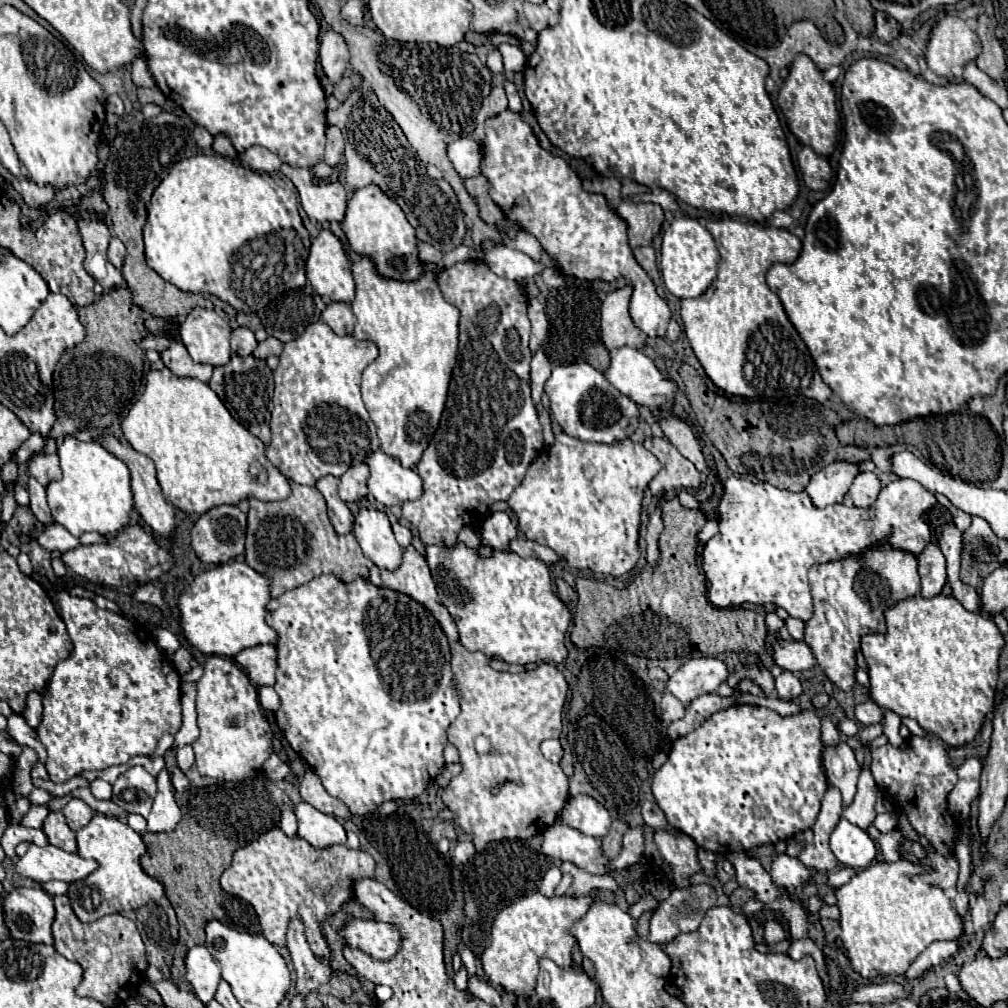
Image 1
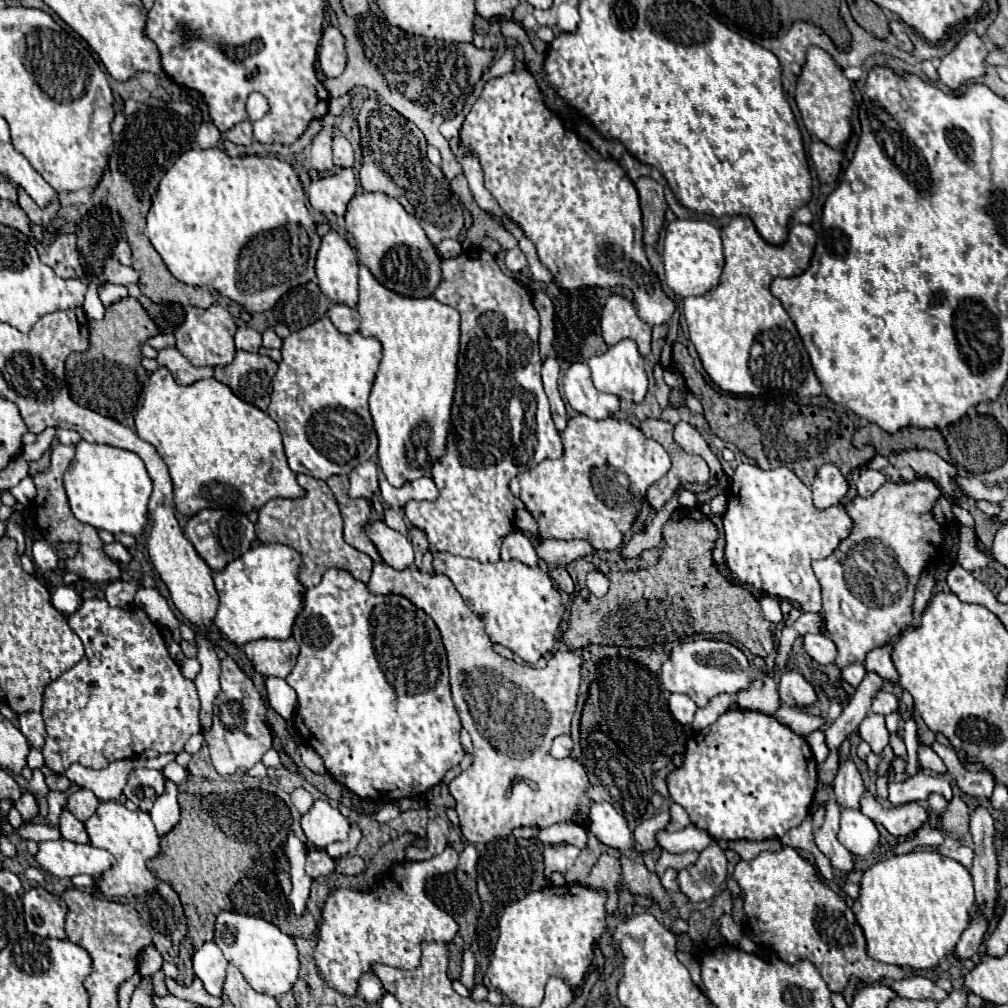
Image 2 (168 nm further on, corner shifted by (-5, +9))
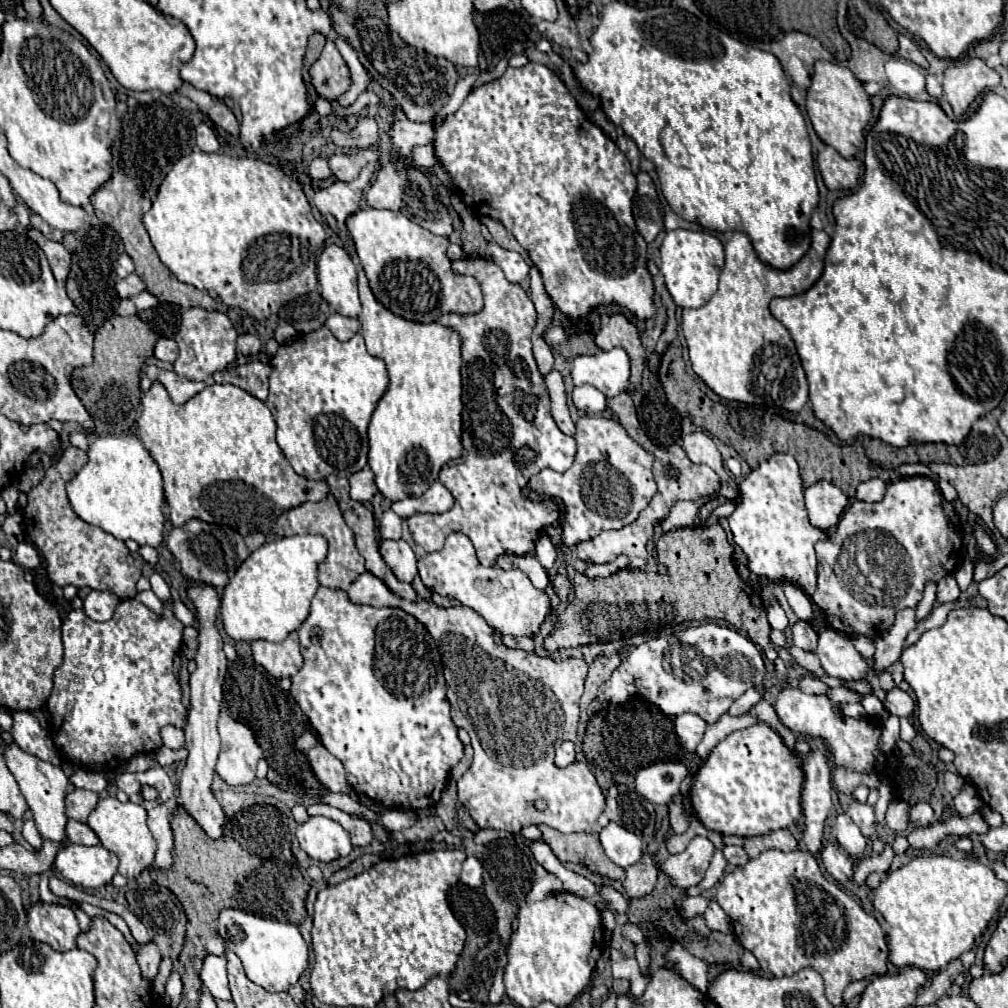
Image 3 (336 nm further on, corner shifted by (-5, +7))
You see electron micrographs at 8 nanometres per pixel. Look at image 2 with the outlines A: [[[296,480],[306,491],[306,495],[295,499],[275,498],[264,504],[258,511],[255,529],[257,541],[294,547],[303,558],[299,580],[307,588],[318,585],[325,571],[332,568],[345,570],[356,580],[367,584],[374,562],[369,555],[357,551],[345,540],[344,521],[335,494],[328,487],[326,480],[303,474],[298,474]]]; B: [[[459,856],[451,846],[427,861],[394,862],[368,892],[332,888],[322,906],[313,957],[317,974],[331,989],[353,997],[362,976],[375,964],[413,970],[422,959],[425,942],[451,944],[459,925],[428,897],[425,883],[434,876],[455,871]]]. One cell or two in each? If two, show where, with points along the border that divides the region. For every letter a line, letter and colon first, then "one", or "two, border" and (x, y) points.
A: one
B: one

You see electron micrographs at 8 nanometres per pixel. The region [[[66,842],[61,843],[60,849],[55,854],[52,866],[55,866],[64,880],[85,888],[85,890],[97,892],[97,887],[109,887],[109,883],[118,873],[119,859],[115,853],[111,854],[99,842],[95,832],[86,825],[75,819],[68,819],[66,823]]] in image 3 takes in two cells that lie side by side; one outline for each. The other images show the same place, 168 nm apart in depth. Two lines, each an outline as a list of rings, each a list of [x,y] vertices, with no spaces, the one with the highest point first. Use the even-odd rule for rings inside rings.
[[[68,819],[66,823],[66,840],[76,845],[97,846],[100,844],[95,832],[86,825],[75,819]]]
[[[66,841],[61,843],[52,866],[59,870],[64,880],[97,892],[97,887],[109,887],[118,873],[118,863],[117,855],[111,854],[101,844],[86,846]]]

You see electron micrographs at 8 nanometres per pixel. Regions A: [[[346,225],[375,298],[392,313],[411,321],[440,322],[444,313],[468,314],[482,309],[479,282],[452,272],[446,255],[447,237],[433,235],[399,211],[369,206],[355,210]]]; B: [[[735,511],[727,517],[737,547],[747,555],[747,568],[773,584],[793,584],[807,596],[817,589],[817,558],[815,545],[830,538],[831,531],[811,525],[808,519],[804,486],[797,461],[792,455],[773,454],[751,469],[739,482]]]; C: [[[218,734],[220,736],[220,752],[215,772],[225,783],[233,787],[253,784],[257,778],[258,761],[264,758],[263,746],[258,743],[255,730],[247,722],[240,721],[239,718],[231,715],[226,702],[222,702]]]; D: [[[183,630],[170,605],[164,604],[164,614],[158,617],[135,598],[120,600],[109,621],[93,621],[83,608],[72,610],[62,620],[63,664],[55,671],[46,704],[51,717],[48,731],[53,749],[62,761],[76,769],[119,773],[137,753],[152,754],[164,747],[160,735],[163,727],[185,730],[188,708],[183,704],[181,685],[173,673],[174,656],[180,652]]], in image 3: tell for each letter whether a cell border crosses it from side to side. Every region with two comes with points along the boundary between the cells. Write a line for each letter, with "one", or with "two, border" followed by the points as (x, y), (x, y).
A: one
B: one
C: one
D: one

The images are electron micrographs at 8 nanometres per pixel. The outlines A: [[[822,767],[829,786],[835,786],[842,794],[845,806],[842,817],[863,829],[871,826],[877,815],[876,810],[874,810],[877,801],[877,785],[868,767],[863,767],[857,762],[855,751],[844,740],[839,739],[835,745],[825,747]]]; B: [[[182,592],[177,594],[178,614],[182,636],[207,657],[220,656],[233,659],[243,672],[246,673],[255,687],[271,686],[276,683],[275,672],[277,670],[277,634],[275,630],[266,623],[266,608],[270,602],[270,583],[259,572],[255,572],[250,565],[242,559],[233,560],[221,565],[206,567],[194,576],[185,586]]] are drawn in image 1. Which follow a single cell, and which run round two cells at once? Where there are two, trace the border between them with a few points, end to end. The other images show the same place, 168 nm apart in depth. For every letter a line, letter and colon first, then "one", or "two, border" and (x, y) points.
A: two, border (863, 767), (859, 773), (853, 798), (845, 806)
B: two, border (274, 645), (271, 643), (251, 645), (239, 651), (232, 658)

